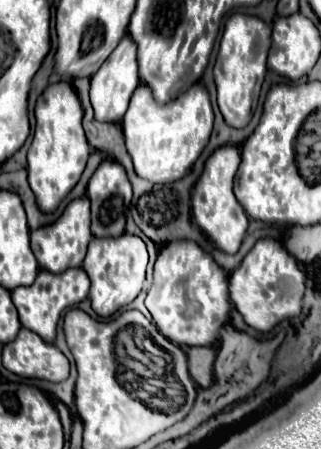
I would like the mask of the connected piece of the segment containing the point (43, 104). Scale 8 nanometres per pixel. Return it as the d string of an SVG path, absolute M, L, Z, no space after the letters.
M59 81L49 85L37 99L35 119L37 119L35 135L27 153L29 185L35 193L39 209L43 209L43 213L53 213L81 179L81 173L91 153L91 147L85 139L85 131L81 125L83 107L71 83Z

